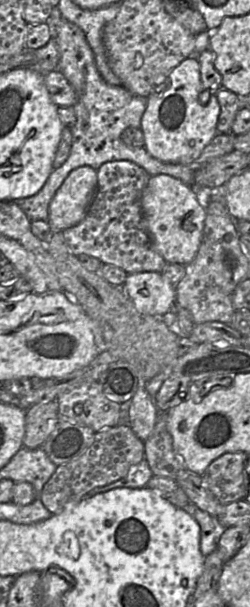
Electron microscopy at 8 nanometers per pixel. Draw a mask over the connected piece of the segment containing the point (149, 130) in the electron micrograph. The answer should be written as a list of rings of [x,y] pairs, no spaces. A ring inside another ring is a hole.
[[[186,58],[150,94],[141,119],[144,148],[150,156],[165,163],[188,165],[201,155],[218,134],[219,102],[211,94],[209,101],[201,104],[201,92],[200,64],[197,59]]]

